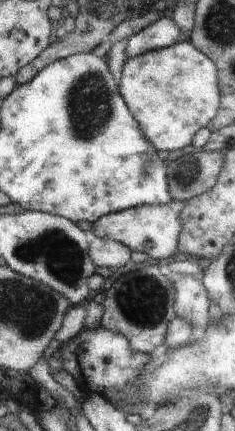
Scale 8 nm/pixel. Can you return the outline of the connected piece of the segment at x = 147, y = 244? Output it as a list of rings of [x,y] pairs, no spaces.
[[[177,201],[169,206],[141,205],[103,217],[99,222],[89,225],[88,229],[90,233],[95,233],[101,238],[122,242],[131,250],[146,252],[151,262],[168,262],[172,256],[180,256],[179,242],[185,228],[181,212],[185,205],[186,203],[179,204]]]

